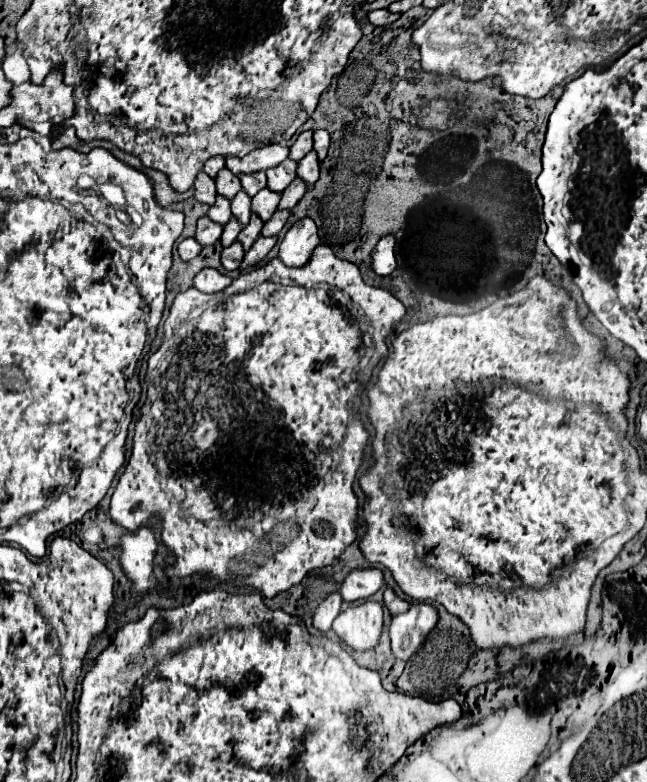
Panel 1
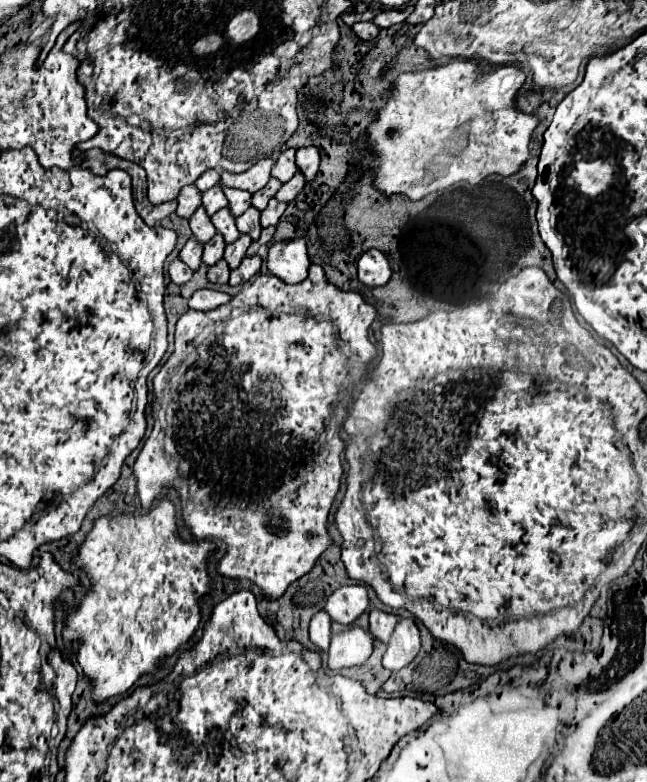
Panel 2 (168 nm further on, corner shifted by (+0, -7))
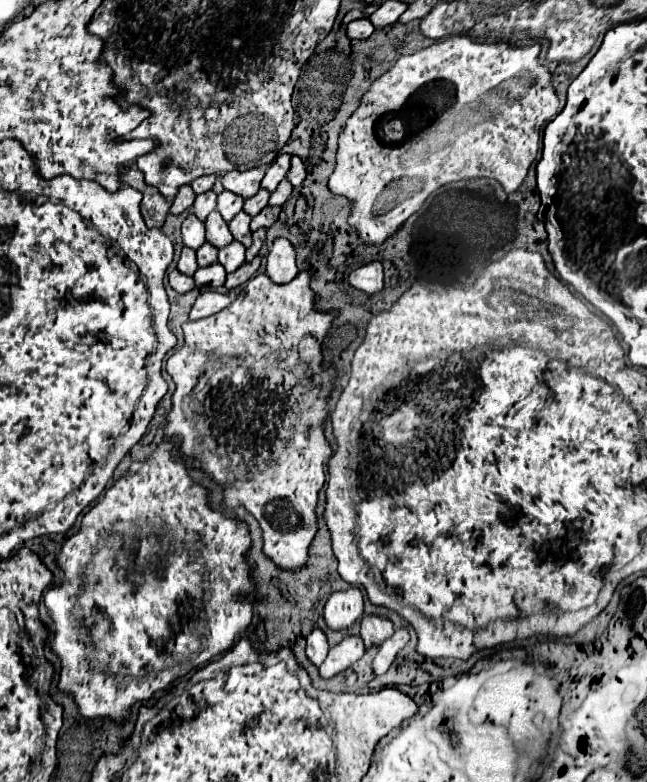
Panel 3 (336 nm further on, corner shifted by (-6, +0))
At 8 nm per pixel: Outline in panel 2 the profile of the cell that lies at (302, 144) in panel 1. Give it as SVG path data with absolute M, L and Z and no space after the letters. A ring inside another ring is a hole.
M284 149L282 153L280 153L280 157L278 157L278 161L276 161L276 165L274 165L274 169L272 169L272 177L276 177L276 179L280 179L280 181L288 181L288 179L292 179L292 175L296 173L296 161L294 161L294 155L296 155L296 149Z

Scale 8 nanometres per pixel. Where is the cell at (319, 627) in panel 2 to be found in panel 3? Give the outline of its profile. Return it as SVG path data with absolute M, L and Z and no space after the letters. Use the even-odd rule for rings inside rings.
M316 628L308 638L306 638L306 656L314 666L320 666L324 662L328 654L328 642L326 642L326 634Z

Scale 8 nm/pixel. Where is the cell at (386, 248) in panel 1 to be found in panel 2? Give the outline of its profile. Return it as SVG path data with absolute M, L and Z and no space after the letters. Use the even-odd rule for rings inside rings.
M368 249L362 253L358 263L358 279L368 287L380 287L386 285L392 277L390 263L386 255L378 249Z

